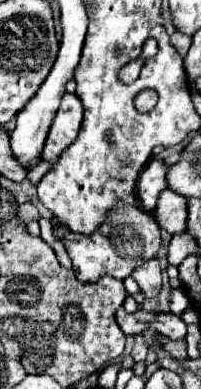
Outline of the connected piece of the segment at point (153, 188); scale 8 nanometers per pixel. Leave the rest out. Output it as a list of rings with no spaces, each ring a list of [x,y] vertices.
[[[152,159],[146,165],[146,169],[140,173],[136,193],[138,193],[138,199],[146,211],[156,209],[160,191],[164,191],[168,187],[166,173],[168,173],[168,165],[162,159]]]

